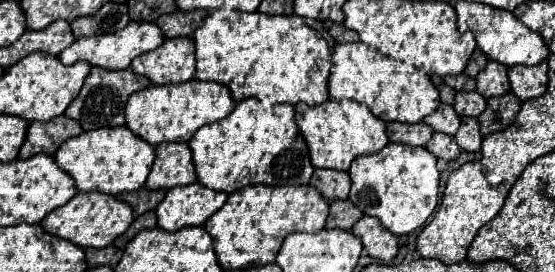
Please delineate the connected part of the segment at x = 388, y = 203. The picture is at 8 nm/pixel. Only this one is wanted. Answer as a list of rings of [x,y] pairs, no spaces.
[[[388,143],[378,153],[360,155],[350,167],[350,201],[364,213],[378,217],[382,225],[394,235],[406,235],[422,227],[436,209],[438,169],[436,157],[428,149],[414,149],[402,143]]]

